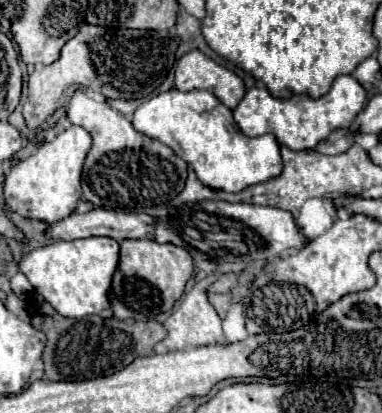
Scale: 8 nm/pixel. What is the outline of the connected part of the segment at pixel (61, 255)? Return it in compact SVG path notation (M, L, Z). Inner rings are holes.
M110 237L54 241L22 255L18 269L28 277L34 291L40 293L60 315L80 319L110 307L108 289L112 283L112 273L118 267L118 249L118 243Z

